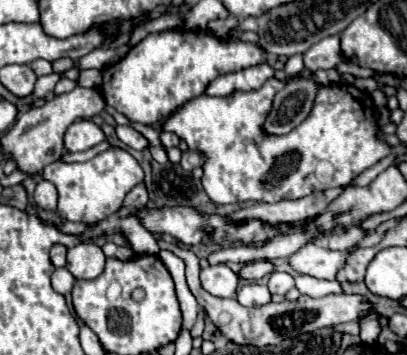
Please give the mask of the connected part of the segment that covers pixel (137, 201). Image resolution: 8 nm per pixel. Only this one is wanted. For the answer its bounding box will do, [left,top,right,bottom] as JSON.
[122,184,148,212]

